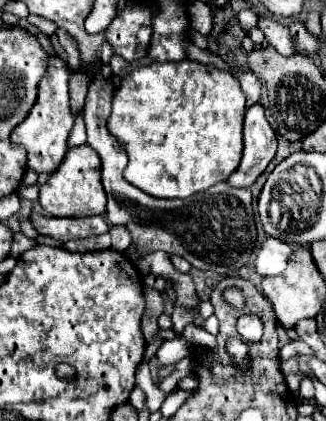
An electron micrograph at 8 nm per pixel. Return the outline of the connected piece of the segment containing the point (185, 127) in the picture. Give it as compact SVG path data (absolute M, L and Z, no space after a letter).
M183 59L171 63L155 63L131 71L115 91L113 111L107 119L111 135L117 137L129 157L125 179L141 191L161 199L185 199L195 193L207 191L239 167L243 155L243 117L245 95L231 73L213 65Z

